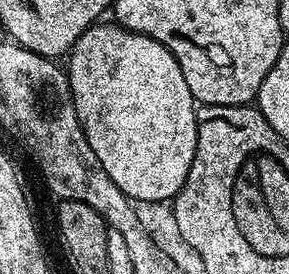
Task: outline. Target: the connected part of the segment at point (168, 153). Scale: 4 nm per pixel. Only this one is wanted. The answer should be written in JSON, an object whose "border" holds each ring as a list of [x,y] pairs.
{"border":[[[101,20],[94,25],[88,26],[83,32],[83,36],[79,36],[79,40],[67,55],[67,61],[69,61],[69,67],[67,67],[69,87],[73,93],[81,127],[87,136],[87,144],[91,144],[91,152],[95,152],[95,156],[99,156],[99,164],[103,164],[103,172],[107,172],[107,176],[111,176],[111,180],[115,180],[115,184],[119,184],[121,191],[130,200],[137,204],[165,201],[165,203],[168,203],[176,198],[178,192],[183,188],[183,184],[187,180],[187,172],[191,172],[191,164],[195,160],[197,106],[193,101],[193,93],[191,88],[187,88],[187,80],[183,80],[183,68],[179,68],[179,60],[175,60],[173,53],[163,44],[159,44],[159,40],[155,40],[146,34],[137,34],[134,30],[127,30],[124,26],[114,24],[112,21],[110,21],[111,23],[105,21]]]}

